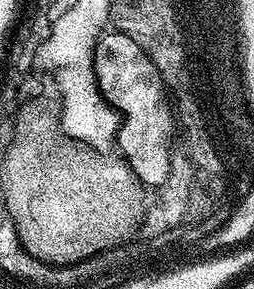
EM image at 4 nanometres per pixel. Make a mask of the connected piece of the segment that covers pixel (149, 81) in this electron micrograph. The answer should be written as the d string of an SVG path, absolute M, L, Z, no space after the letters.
M110 30L102 34L94 50L94 73L97 85L104 87L100 98L108 101L121 116L121 155L138 184L161 188L168 184L174 163L170 155L172 131L165 111L165 98L160 73L143 51L129 36Z

